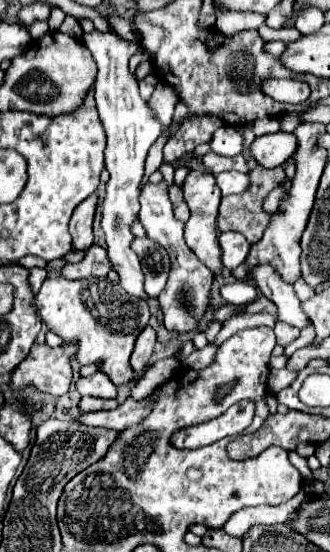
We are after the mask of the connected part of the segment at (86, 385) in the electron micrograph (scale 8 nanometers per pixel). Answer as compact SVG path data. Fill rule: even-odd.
M96 372L92 376L80 378L76 382L76 390L82 396L94 396L94 398L116 398L116 386L110 382L108 376L102 372Z

